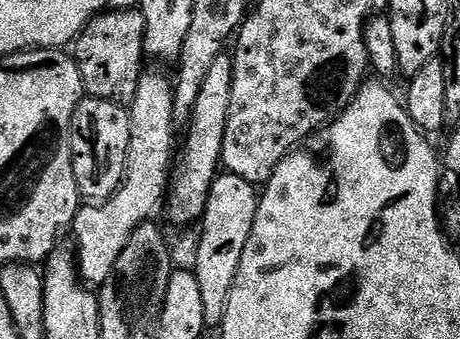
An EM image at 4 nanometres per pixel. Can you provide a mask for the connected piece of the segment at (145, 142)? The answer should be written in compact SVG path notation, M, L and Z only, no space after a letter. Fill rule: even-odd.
M152 69L145 70L144 74L140 76L138 81L138 93L134 93L134 101L130 105L130 110L128 112L130 117L130 149L128 150L128 168L124 170L124 181L120 184L115 193L112 194L110 199L106 199L100 202L97 202L95 205L84 205L81 206L79 213L76 214L76 221L74 224L74 232L76 231L76 243L80 246L80 251L78 250L78 266L80 269L80 277L84 280L85 284L93 285L102 285L110 277L110 273L114 269L114 265L118 261L118 257L122 257L122 249L126 249L126 241L130 241L130 237L139 227L144 223L149 222L153 218L152 214L156 210L161 210L162 204L165 202L168 189L170 186L170 172L174 166L174 147L172 151L172 138L175 137L177 130L177 121L174 117L174 83L171 78L168 79L160 71L152 71Z

